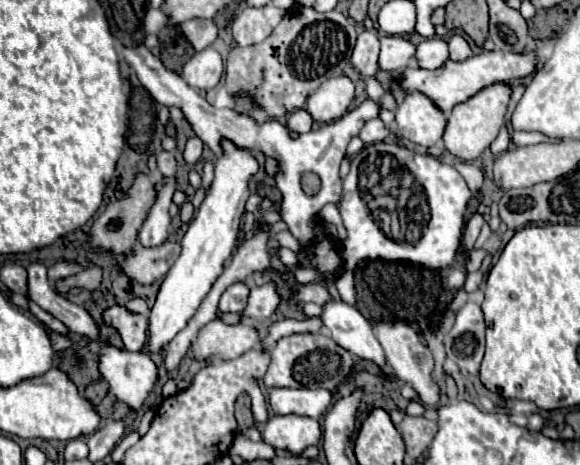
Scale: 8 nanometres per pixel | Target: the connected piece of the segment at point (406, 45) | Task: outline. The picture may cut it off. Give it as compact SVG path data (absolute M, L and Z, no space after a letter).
M384 36L380 38L380 42L382 52L378 64L384 72L398 72L414 62L416 46L406 36Z

